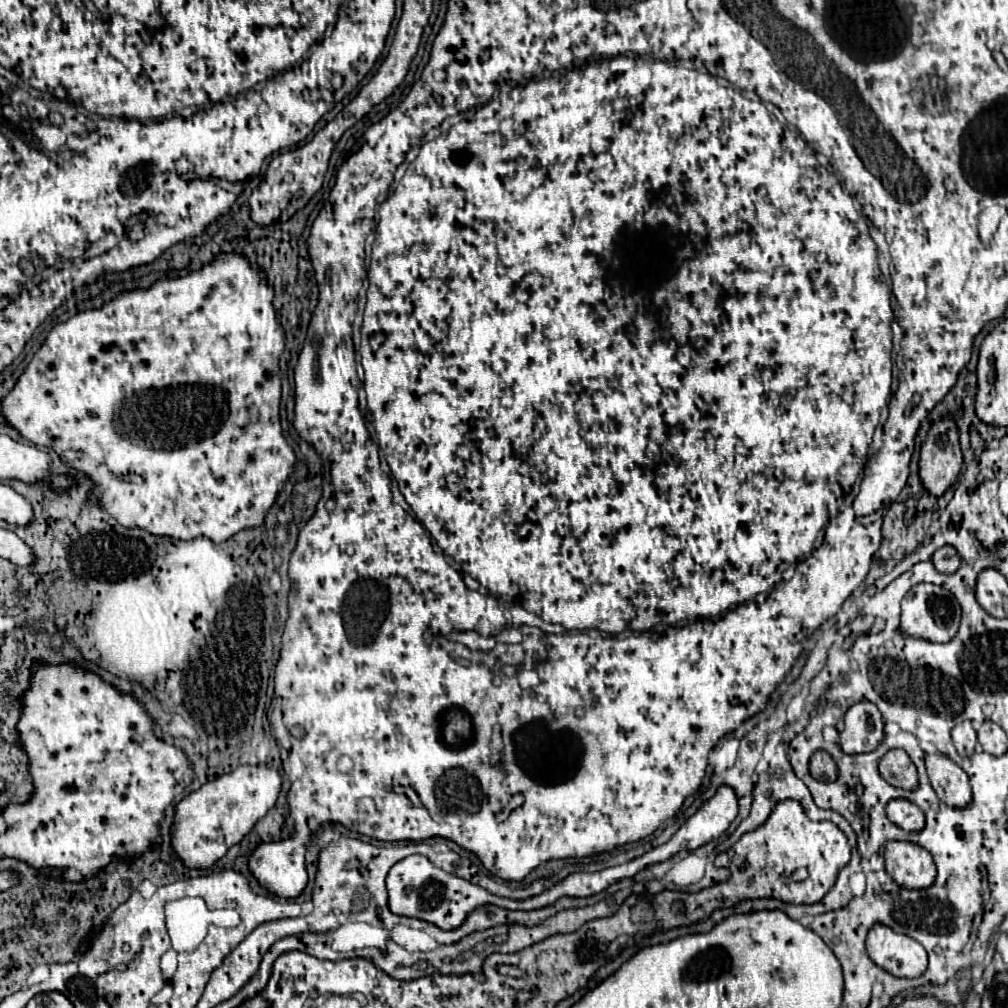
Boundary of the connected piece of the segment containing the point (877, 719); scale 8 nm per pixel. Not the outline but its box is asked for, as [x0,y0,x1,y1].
[841,701,883,755]

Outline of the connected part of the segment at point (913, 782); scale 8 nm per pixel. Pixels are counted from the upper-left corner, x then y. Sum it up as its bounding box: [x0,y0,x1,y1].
[879,749,919,791]

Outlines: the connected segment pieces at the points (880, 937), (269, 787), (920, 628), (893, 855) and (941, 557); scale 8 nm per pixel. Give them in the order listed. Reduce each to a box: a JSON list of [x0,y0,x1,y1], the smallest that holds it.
[[867,925,927,977],[171,765,281,869],[901,583,961,643],[885,841,937,889],[933,545,959,573]]

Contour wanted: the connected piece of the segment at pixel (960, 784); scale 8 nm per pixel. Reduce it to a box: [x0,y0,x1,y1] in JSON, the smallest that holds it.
[927,753,971,809]

